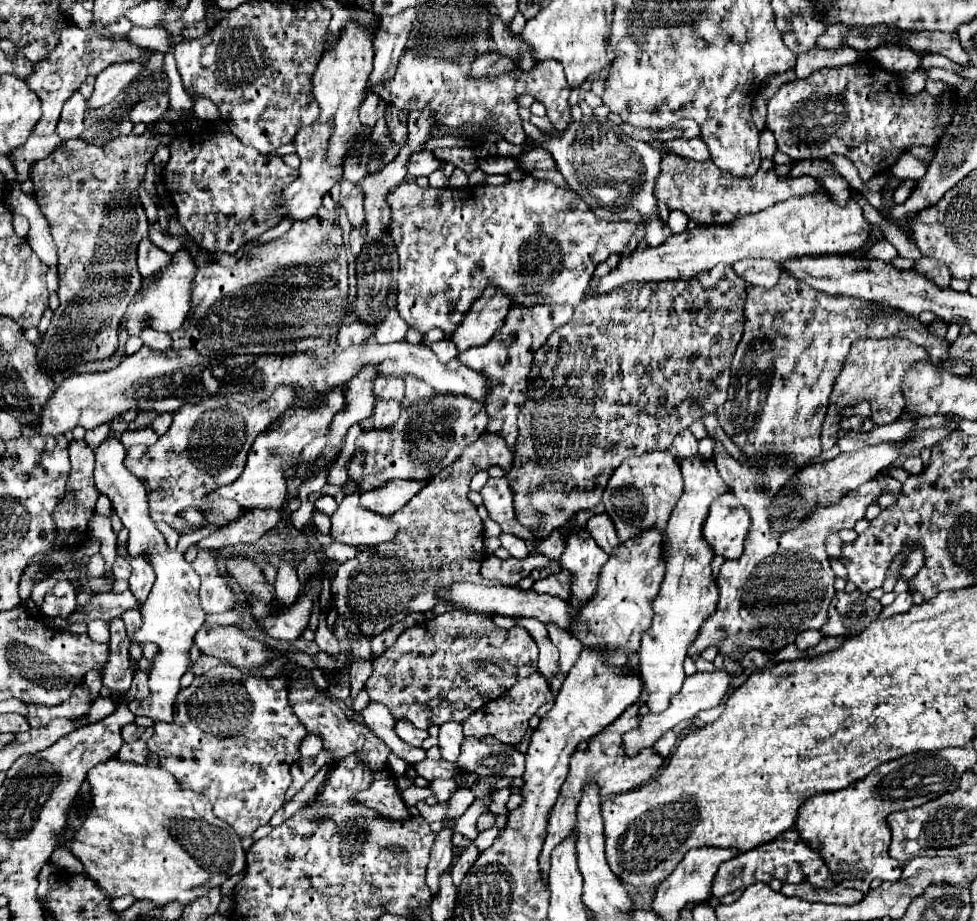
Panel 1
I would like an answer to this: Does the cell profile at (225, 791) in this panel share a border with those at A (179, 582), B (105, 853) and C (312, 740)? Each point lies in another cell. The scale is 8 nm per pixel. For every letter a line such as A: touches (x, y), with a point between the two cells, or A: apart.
A: touches (172, 710)
B: touches (204, 796)
C: touches (301, 742)

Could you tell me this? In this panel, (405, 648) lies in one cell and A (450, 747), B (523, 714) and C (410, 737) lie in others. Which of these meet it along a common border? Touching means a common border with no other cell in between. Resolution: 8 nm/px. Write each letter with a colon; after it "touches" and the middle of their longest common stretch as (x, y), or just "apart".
A: touches (450, 721)
B: touches (497, 697)
C: touches (412, 723)

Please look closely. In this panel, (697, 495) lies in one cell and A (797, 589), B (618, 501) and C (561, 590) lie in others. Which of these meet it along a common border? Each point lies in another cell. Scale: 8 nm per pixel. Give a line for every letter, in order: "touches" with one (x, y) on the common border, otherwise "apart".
A: touches (707, 620)
B: touches (679, 496)
C: apart

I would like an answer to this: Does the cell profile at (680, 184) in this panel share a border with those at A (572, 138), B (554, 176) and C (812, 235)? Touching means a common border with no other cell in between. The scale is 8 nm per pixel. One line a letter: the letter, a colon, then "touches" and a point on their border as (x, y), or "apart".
A: touches (657, 177)
B: apart
C: touches (762, 209)

